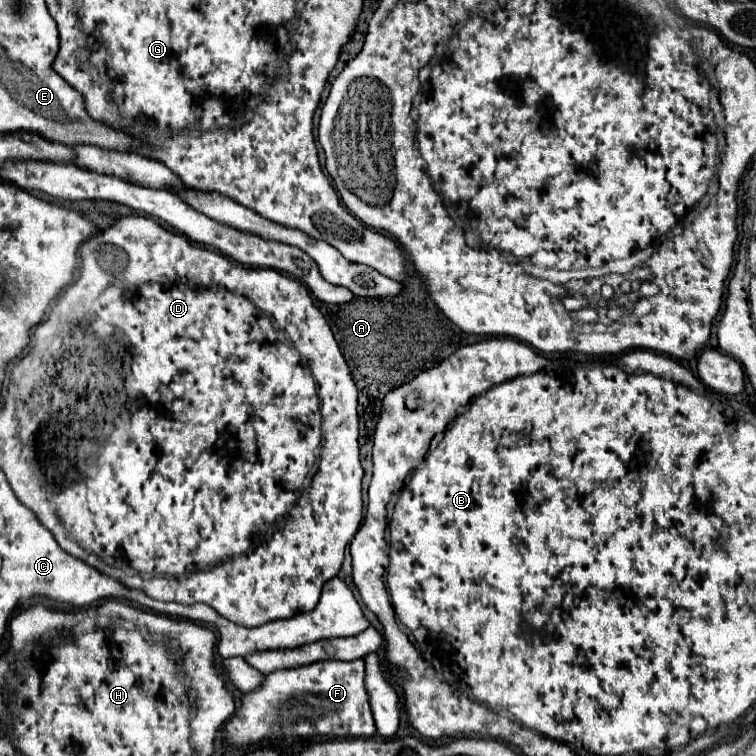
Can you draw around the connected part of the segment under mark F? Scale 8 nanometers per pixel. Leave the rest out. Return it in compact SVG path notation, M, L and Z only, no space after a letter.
M319 661L267 675L261 687L243 695L243 705L227 721L225 733L225 741L235 747L259 743L263 739L273 743L291 735L375 737L377 729L365 689L365 661Z

